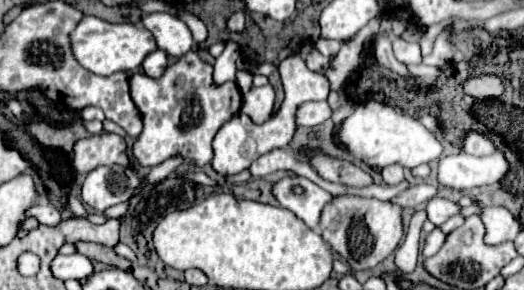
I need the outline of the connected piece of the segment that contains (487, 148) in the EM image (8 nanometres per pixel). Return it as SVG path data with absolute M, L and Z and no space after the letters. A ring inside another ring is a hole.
M470 131L464 137L464 147L462 149L470 155L490 155L494 151L494 143L486 135L482 135L478 131Z

